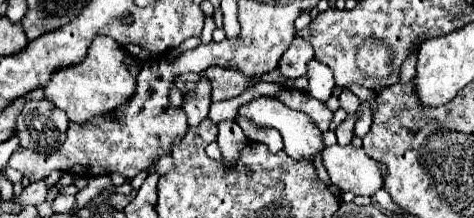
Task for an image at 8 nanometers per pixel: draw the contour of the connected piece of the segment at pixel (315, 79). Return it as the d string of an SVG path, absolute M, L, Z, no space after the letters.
M312 59L308 63L306 77L308 77L308 89L306 89L308 95L318 99L320 103L324 103L324 101L328 101L332 97L332 91L336 87L336 83L334 83L330 67L326 67L324 63Z

